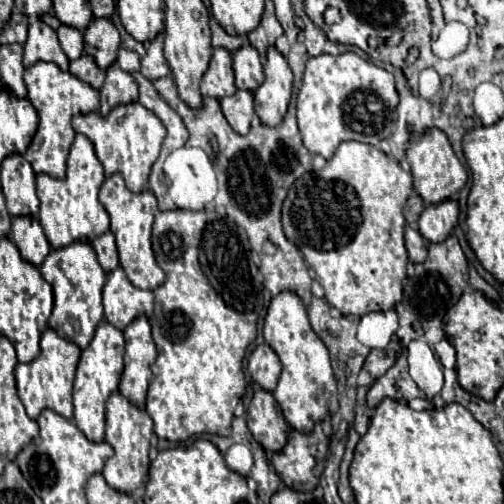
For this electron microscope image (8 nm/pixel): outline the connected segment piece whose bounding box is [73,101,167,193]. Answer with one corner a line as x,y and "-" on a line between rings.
139,101
117,105
115,109
111,109
107,117
103,117
99,111
75,115
73,129
91,139
95,153
105,167
105,175
121,173
127,187
135,193
147,187
151,165
159,157
161,143
167,135
167,129
163,129
163,123
159,121
159,117
155,117
155,113
151,113
151,109
143,107

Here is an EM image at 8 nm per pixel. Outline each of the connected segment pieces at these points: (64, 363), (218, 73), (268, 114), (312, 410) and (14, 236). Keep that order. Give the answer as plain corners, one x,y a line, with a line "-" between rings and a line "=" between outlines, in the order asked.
47,329
41,335
41,353
29,363
19,363
15,367
15,377
17,377
17,389
19,389
19,399
23,401
27,415
31,419
37,419
37,415
43,409
53,409
59,415
71,419
73,417
73,377
75,377
75,367
79,361
81,349
63,337
59,337
53,329
=
217,47
213,51
209,69
201,77
201,95
209,95
215,99
221,99
225,95
235,93
235,77
233,77
233,61
231,53
223,47
=
271,45
263,65
265,81
255,89
255,113
265,125
279,125
291,99
293,73
287,59
=
287,291
277,293
271,299
271,305
265,315
263,335
265,343
273,347
273,351
279,355
283,365
273,395
281,405
287,423
301,433
309,433
315,421
325,419
327,413
333,413
337,409
337,385
329,363
329,351
323,339
311,329
303,301
299,301
295,293
=
15,217
11,225
11,241
19,247
21,257
37,267
51,251
51,245
37,217

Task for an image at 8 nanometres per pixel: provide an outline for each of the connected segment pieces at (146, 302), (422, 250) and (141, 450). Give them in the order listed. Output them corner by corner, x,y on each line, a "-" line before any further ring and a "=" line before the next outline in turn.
123,267
109,271
103,287
105,319
119,329
125,329
139,315
153,313
153,291
137,289
125,275
=
405,227
405,247
409,251
409,259
413,263
421,263
427,257
427,243
421,237
421,233
413,227
=
113,391
105,405
105,441
115,449
113,457
105,461
103,477
105,481
123,493
131,493
135,487
139,487
149,471
149,439
153,435
153,419
143,407
137,407
127,397
121,395
121,391

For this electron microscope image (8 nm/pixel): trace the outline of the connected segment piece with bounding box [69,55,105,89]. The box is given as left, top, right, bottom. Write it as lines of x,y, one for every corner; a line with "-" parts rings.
87,55
71,61
69,71
73,75
77,75
79,79
87,81
89,85
93,85
95,89
99,89
103,85
103,79
105,79
105,71
99,69
99,65
95,65
95,61
91,61
91,57
87,57

